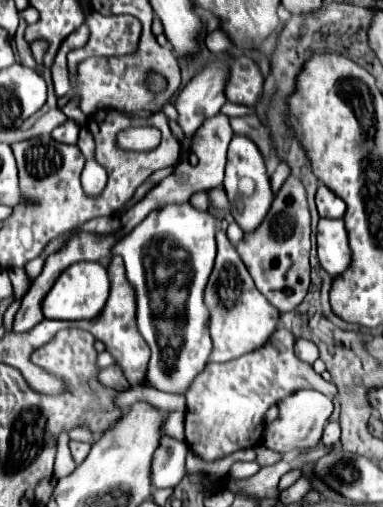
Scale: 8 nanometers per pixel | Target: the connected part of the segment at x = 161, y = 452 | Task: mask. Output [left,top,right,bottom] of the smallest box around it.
[153,435,187,487]

